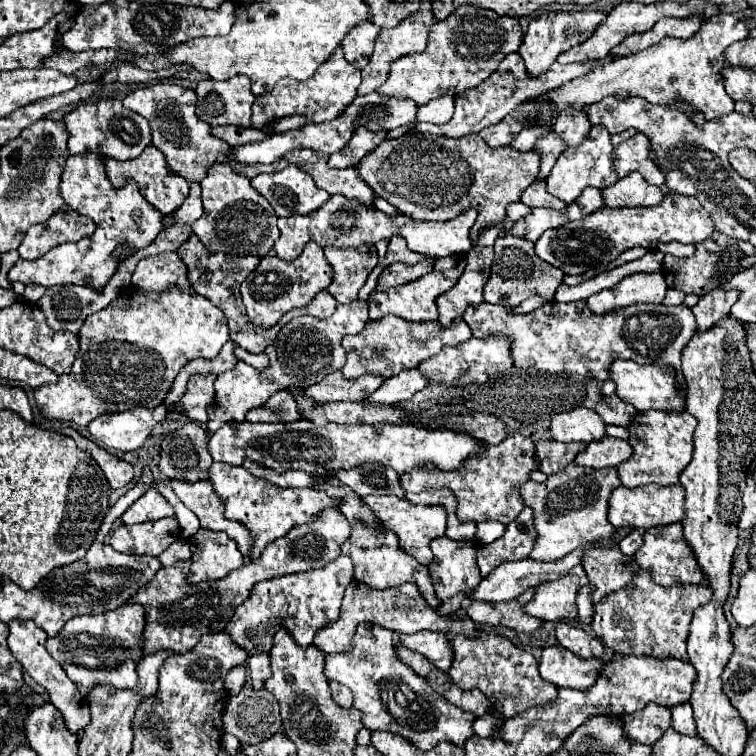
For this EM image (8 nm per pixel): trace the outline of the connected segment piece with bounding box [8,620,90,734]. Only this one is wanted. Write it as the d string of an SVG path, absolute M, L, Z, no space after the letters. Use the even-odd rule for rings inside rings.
M12 620L8 624L10 634L8 634L8 646L14 654L14 658L24 666L24 670L42 686L46 688L48 696L50 696L50 704L54 704L64 718L66 728L70 728L70 732L80 734L80 730L84 730L90 724L90 708L88 708L88 700L82 696L82 692L78 690L78 686L66 676L66 672L62 670L62 666L46 652L44 642L46 642L46 632L42 632L32 620Z

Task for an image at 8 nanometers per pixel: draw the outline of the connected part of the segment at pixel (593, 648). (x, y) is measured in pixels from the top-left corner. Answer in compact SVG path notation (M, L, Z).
M558 622L558 626L556 626L556 638L558 638L558 642L566 650L574 652L580 658L600 658L600 656L604 656L602 642L598 638L590 636L588 632L576 628L574 624Z

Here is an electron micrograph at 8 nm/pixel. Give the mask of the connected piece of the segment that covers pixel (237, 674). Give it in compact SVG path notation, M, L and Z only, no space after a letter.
M234 666L234 668L228 672L226 680L224 680L224 688L226 688L230 694L238 694L238 692L242 690L242 686L244 686L244 674L246 674L246 668L244 668L244 666Z

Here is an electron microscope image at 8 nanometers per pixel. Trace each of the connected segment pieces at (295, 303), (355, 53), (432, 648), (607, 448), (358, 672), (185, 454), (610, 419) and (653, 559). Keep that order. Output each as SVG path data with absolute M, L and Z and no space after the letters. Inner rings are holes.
M308 242L294 262L284 262L278 256L264 256L258 268L242 284L240 296L246 306L250 322L260 328L272 328L286 312L310 304L314 296L320 290L326 290L330 284L332 284L332 266L328 264L324 250L318 244Z
M362 22L362 24L354 26L342 40L346 60L356 68L364 68L372 56L374 38L376 38L376 26L374 24Z
M416 632L410 636L400 636L398 640L402 640L402 644L414 652L424 654L436 668L448 672L450 664L452 664L452 648L450 648L450 636L442 634L442 632Z
M604 436L598 442L590 442L584 452L574 458L574 464L588 466L588 468L606 468L618 466L620 462L632 456L632 446L626 440Z
M362 622L354 634L352 652L328 654L324 674L328 680L352 690L354 708L362 712L362 722L368 730L374 728L398 734L416 744L418 750L430 750L442 740L464 748L464 742L474 734L472 724L476 716L450 704L410 666L402 664L394 652L394 632L378 624Z
M188 422L162 442L160 472L164 478L186 478L188 482L206 480L212 456L206 448L208 434L198 422Z
M604 396L602 402L598 402L598 408L594 408L606 424L616 424L616 426L630 426L630 420L636 416L634 406L624 404L618 396Z
M674 522L668 526L656 526L644 532L644 544L636 552L634 560L638 562L640 568L648 570L654 580L662 586L670 586L672 582L692 582L692 584L702 584L706 576L702 576L702 568L698 568L698 562L694 560L692 548L686 544L686 538L682 534L682 524Z

